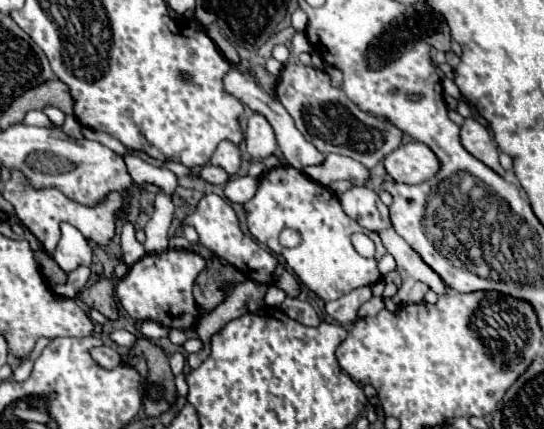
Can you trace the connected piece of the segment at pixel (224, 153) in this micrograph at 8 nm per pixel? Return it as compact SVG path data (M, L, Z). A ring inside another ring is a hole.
M223 141L223 143L215 149L215 153L213 153L213 157L211 157L211 165L225 169L229 175L237 173L239 165L241 165L239 147L233 145L233 143L229 143L229 141Z

